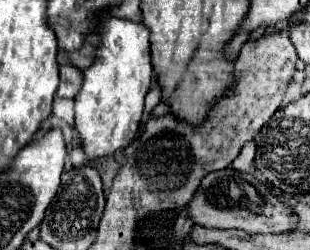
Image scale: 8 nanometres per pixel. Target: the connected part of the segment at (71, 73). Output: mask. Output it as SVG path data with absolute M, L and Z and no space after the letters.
M62 65L60 67L60 85L56 95L74 99L82 87L82 71L74 65Z

